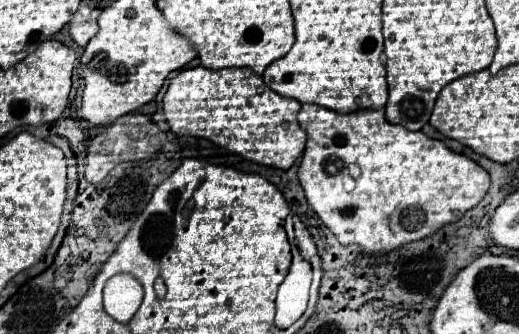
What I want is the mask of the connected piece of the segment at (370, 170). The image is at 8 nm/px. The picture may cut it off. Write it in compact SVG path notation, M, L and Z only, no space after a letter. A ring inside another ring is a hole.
M303 104L299 124L307 130L307 146L299 166L299 182L305 190L309 206L343 246L357 244L367 254L387 254L403 244L437 232L449 222L459 220L467 210L477 206L489 190L489 172L485 172L477 162L449 150L441 140L433 140L423 132L411 132L405 126L387 122L383 110L357 110L341 114L319 104ZM351 162L359 164L361 176L355 190L345 192L341 184L341 170Z

